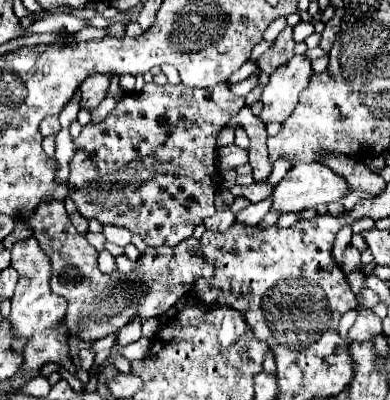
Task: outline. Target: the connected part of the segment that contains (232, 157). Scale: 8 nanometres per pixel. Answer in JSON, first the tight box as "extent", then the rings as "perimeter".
{"extent":[218,144,248,172],"perimeter":[[[228,144],[228,146],[222,146],[218,148],[218,168],[222,172],[226,170],[234,170],[236,166],[242,166],[248,162],[248,152],[238,148],[236,144]]]}

